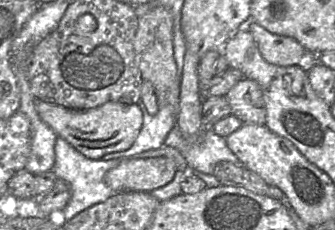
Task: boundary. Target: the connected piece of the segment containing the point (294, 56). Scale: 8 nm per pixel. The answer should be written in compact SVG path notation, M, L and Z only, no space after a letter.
M254 21L248 31L262 57L270 64L282 67L296 65L309 72L318 62L317 54L304 48L294 38L273 34Z

